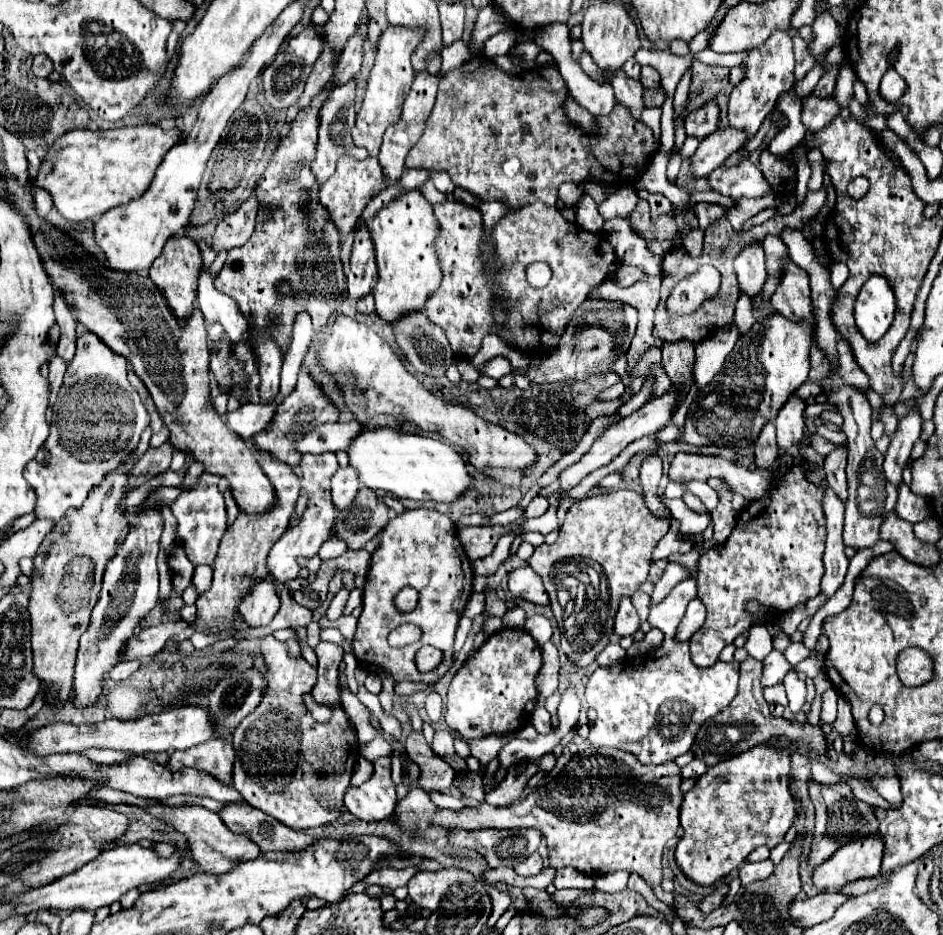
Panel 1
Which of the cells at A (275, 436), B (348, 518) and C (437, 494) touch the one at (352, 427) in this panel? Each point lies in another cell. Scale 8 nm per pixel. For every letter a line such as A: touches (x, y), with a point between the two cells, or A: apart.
A: touches (315, 427)
B: apart
C: touches (354, 437)

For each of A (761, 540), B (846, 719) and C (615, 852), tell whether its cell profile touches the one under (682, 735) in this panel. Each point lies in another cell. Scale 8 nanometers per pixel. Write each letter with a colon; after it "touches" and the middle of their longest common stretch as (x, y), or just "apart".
A: touches (697, 664)
B: apart
C: touches (632, 754)

